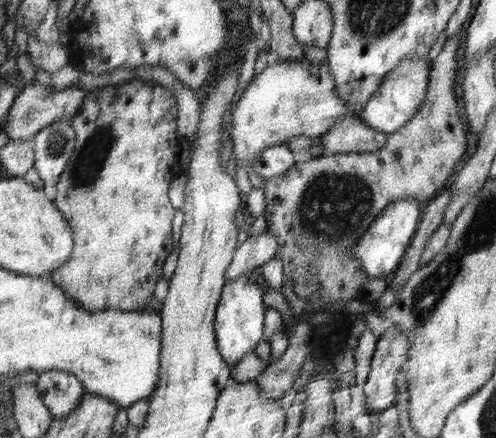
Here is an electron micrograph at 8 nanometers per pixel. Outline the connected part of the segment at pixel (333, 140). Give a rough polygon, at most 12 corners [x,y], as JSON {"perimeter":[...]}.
{"perimeter":[[360,117],[337,120],[324,154],[370,152],[388,137]]}

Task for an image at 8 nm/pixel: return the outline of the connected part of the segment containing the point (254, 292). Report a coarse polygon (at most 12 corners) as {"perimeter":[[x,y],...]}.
{"perimeter":[[251,273],[224,286],[217,345],[233,365],[265,336],[265,300]]}

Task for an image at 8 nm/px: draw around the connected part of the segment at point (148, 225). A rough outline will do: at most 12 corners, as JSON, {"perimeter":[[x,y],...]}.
{"perimeter":[[173,91],[87,92],[51,278],[145,311],[175,250]]}

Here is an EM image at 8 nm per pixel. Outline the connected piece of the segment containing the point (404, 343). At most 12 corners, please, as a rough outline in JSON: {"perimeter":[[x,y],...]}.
{"perimeter":[[394,325],[375,350],[363,388],[370,414],[399,402],[409,335]]}

